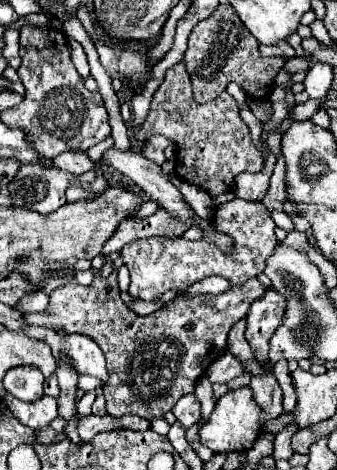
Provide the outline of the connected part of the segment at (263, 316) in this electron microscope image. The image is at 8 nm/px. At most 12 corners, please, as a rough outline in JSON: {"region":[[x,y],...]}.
{"region":[[267,289],[247,313],[247,341],[267,361],[269,337],[281,325],[285,299]]}

